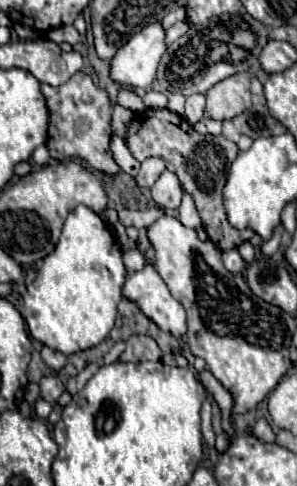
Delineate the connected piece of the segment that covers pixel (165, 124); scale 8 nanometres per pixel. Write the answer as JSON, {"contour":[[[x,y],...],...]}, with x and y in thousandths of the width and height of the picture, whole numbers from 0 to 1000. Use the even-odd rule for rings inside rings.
{"contour":[[[488,224],[475,233],[455,233],[421,282],[428,302],[461,331],[481,331],[488,323],[549,327],[562,348],[603,364],[609,389],[650,405],[684,467],[717,504],[744,516],[791,512],[845,488],[845,475],[805,475],[771,463],[751,422],[751,385],[771,344],[805,319],[805,302],[751,278],[677,278],[643,261],[630,265],[609,257],[609,249],[623,245],[569,224]]]}

